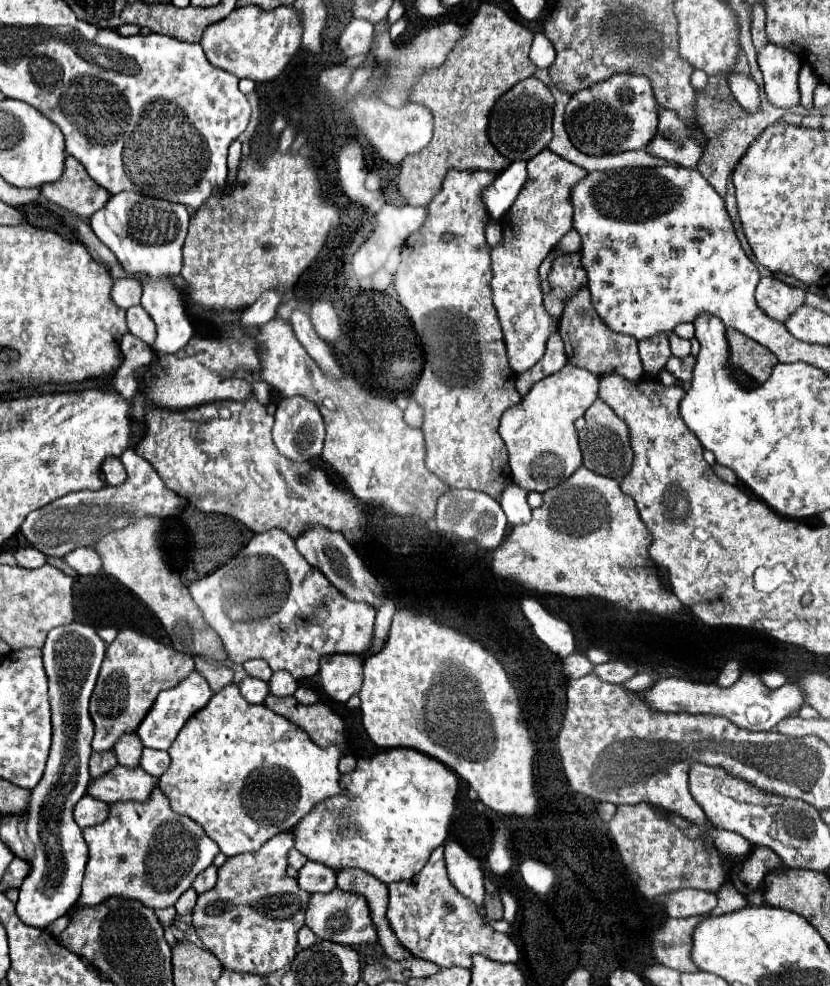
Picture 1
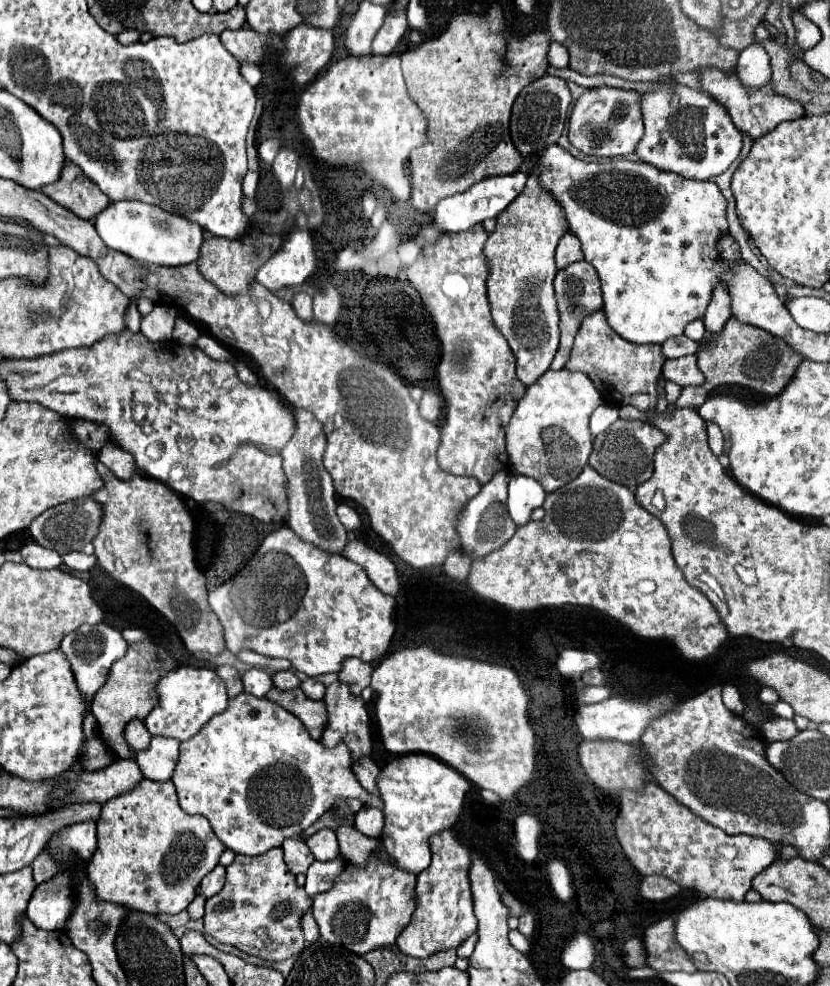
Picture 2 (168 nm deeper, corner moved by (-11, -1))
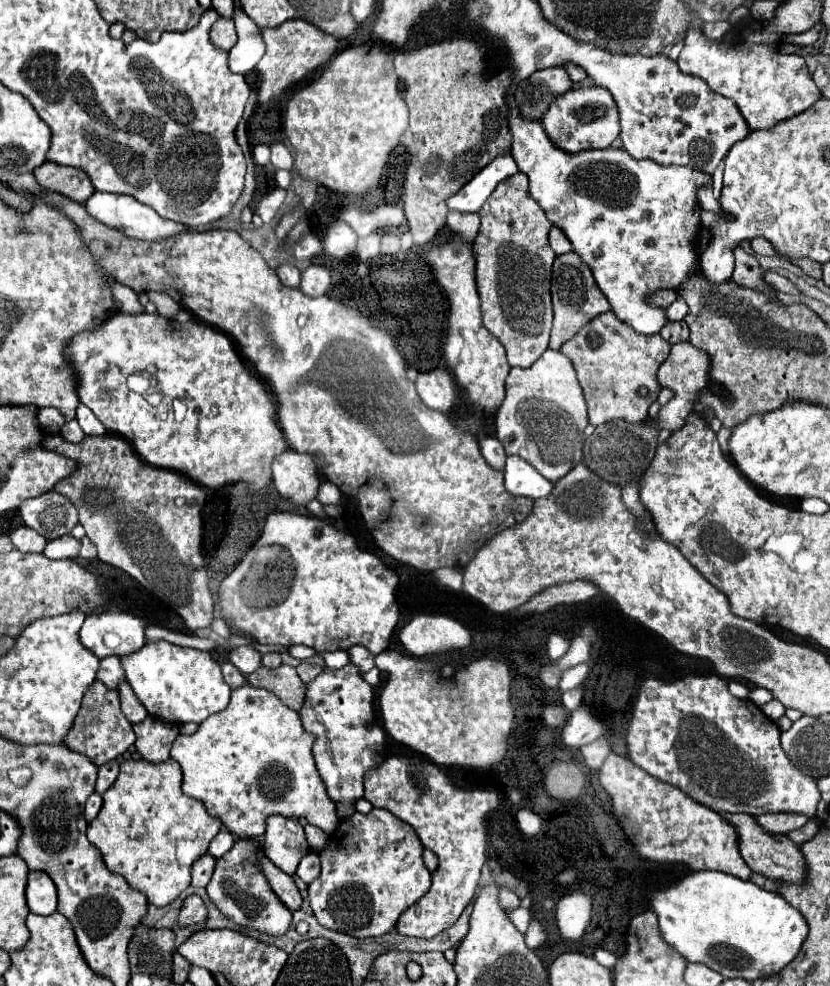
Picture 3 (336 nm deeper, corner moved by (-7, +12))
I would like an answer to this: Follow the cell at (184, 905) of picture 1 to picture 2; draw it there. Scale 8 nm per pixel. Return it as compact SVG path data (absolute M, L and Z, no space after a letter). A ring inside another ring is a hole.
M197 895L197 897L191 901L191 905L187 907L191 919L201 919L201 917L203 917L203 909L205 909L205 897L203 897L203 895Z

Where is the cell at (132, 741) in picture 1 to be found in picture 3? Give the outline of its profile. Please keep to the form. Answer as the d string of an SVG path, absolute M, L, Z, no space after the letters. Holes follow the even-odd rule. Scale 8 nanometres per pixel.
M121 682L117 690L119 690L119 696L121 696L121 710L123 710L123 714L125 714L133 724L143 722L145 716L147 716L147 710L145 710L145 706L137 700L137 696L133 694L133 688L129 686L129 682Z

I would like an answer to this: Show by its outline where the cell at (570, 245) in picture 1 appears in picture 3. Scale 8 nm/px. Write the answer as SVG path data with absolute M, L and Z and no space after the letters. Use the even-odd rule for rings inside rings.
M555 226L549 230L549 246L553 248L553 252L555 252L557 256L571 252L571 244L567 242L567 236L561 234L559 230L555 230Z

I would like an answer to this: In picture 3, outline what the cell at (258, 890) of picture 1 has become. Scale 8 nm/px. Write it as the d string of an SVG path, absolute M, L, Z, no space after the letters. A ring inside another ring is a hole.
M235 842L235 846L217 860L213 878L207 884L207 894L225 916L229 916L241 926L257 928L261 932L279 936L287 932L291 924L291 910L287 910L287 906L283 906L283 902L279 902L279 898L271 894L271 886L267 886L267 878L259 874L259 868L255 866L255 858L251 858L251 842Z

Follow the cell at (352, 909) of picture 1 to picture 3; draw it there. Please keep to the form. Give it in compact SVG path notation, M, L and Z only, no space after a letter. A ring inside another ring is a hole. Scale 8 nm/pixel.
M373 808L369 814L355 812L343 820L329 836L327 846L319 852L321 874L309 884L309 900L317 922L329 930L337 930L355 938L383 936L395 928L397 918L415 904L431 886L431 872L423 864L423 850L415 830L385 808Z

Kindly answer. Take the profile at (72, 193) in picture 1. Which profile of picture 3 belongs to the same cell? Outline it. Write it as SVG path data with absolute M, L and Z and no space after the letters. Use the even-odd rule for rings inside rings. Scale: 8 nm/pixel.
M45 162L33 170L33 176L41 188L63 194L65 198L79 204L83 204L95 192L87 174L81 170L71 170L69 166L55 166L53 162Z

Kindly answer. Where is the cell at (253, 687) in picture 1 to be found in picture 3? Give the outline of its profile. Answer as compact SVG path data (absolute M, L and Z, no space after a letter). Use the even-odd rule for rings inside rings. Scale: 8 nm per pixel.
M237 646L229 652L229 662L237 666L243 676L247 676L261 666L261 654L253 646Z

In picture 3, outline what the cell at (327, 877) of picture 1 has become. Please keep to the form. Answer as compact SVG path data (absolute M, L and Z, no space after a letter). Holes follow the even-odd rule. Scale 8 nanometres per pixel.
M309 852L303 860L301 860L301 864L299 864L299 868L297 868L297 872L295 872L305 884L311 884L317 876L319 876L319 856L315 854L315 852Z

